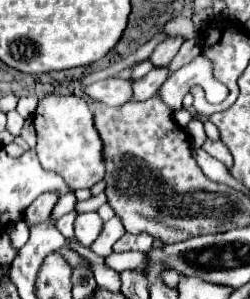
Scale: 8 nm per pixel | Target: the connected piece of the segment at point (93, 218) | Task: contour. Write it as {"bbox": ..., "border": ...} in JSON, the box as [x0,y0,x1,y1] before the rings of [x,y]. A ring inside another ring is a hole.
{"bbox":[75,213,103,247],"border":[[[79,213],[75,219],[75,239],[83,247],[91,247],[103,229],[103,221],[97,213]]]}

